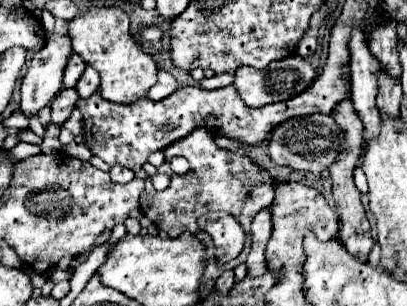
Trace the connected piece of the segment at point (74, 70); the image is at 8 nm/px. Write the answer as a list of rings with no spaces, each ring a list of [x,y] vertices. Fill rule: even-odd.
[[[70,53],[64,69],[64,87],[74,87],[84,69],[86,69],[86,63],[82,61],[82,57],[78,57],[76,53]]]

